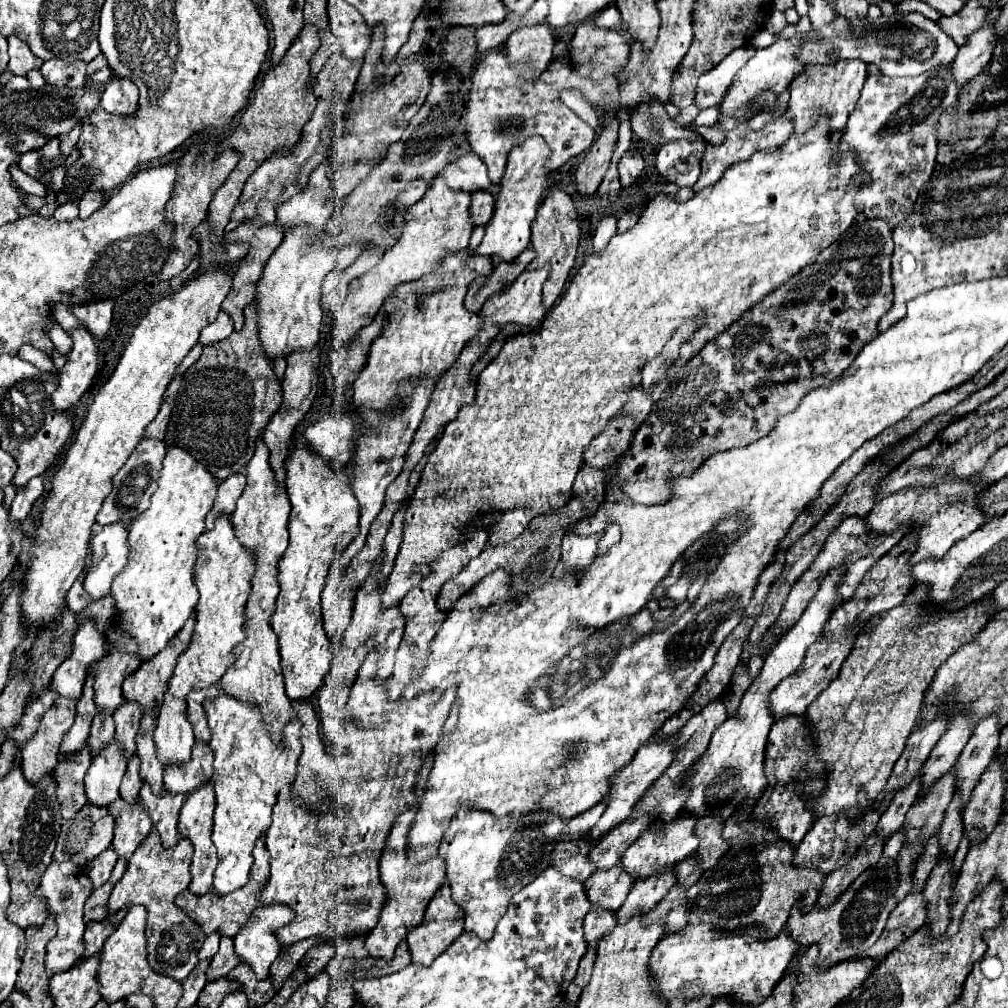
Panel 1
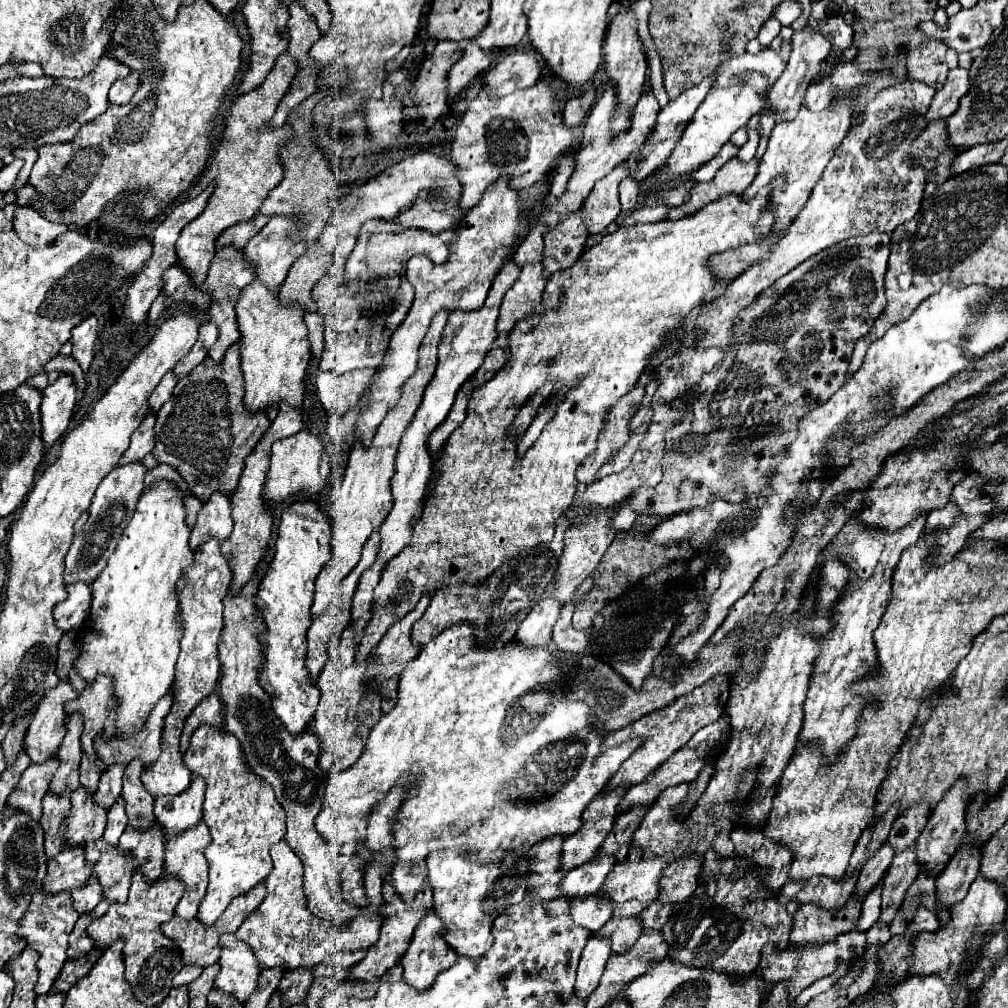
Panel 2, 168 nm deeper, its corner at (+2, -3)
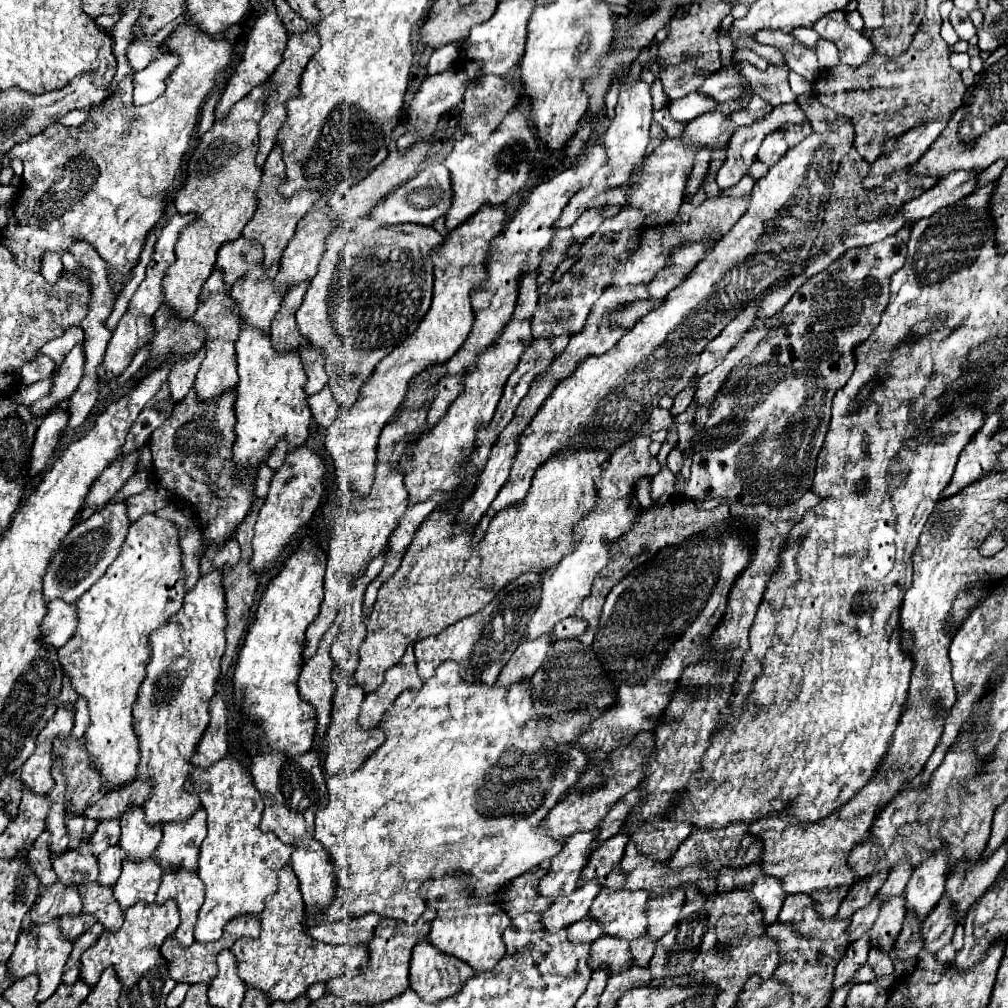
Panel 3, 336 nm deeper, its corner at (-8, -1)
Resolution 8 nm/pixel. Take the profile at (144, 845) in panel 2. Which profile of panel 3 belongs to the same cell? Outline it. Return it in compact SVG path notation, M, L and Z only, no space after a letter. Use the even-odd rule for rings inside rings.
M148 858L148 862L122 862L122 874L114 886L114 896L122 908L130 908L132 904L146 900L154 902L156 890L162 882L164 870L156 858Z

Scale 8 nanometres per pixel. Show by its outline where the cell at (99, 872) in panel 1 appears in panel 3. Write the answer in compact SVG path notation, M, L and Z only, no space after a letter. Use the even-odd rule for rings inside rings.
M64 914L64 922L60 922L60 928L64 930L64 936L74 940L78 938L82 932L88 930L88 926L92 926L96 922L96 918L92 918L92 914Z

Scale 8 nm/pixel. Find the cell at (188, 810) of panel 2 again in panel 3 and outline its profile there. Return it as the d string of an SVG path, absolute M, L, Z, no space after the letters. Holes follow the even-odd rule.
M200 808L192 818L188 818L188 822L168 822L168 826L164 826L164 836L154 852L154 858L166 872L178 868L196 870L204 834L206 834L204 808Z

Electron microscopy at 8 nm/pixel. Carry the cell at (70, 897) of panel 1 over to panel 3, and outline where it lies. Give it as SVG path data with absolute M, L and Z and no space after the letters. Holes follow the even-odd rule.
M56 918L56 922L46 922L44 926L36 926L36 930L22 930L22 934L18 936L18 944L14 954L8 960L10 972L14 978L22 978L28 974L38 974L40 976L40 990L36 994L38 1002L44 1002L46 998L50 998L64 974L64 966L68 960L68 954L72 952L74 942L64 938L64 934L60 932L60 918Z

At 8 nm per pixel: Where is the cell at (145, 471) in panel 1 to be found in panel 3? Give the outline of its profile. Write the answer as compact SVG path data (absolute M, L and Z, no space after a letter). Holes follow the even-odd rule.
M126 500L108 502L100 512L92 514L88 520L78 522L66 536L66 544L62 546L62 550L56 554L56 558L52 558L52 566L44 576L44 596L48 600L62 598L66 602L76 602L76 598L88 592L92 584L104 576L104 570L108 570L108 566L118 558L128 528L130 520Z

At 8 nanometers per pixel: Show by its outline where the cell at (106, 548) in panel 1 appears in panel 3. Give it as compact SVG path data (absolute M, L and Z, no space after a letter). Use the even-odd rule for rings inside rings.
M58 598L48 604L48 614L42 622L42 640L50 646L64 646L76 632L76 606L60 602Z

